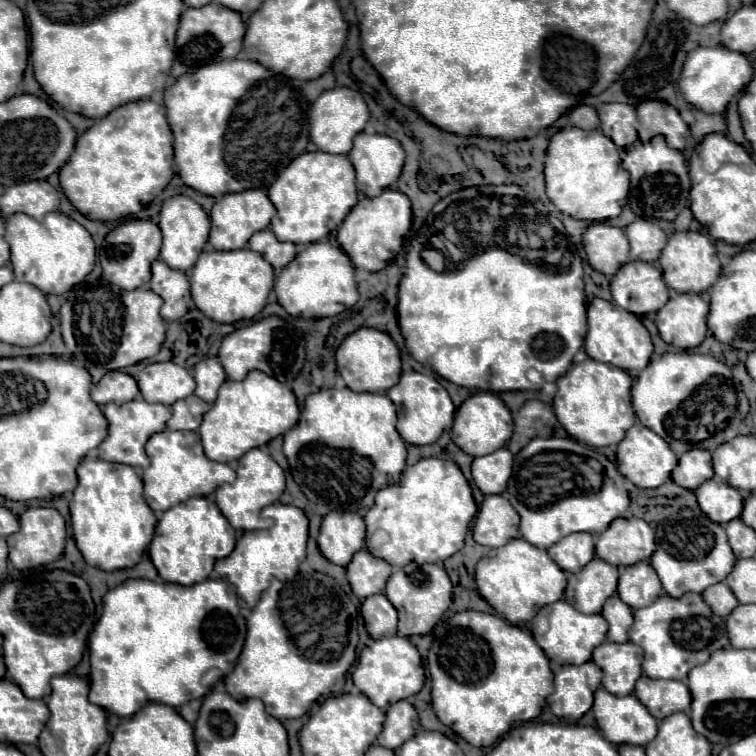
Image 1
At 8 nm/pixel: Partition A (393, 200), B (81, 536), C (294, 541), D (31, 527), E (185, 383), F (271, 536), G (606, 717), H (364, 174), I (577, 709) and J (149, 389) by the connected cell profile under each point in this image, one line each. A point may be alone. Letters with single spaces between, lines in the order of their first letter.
A
B
C F
D
E J
G
H
I

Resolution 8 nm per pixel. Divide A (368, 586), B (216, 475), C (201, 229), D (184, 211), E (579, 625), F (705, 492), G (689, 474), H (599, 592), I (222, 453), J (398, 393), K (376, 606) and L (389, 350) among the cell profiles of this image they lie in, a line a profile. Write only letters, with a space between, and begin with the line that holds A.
A
B
C D
E
F
G
H
I
J
K
L

